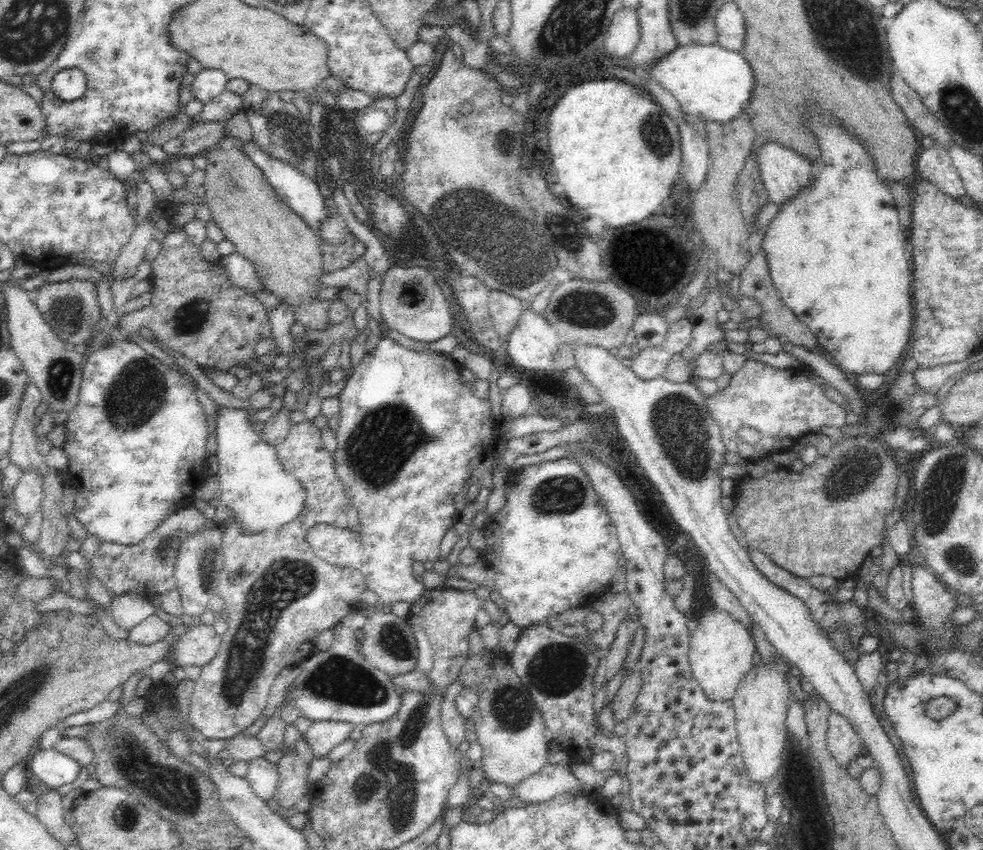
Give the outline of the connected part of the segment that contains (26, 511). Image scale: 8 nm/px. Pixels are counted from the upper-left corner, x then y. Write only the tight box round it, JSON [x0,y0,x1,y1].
[12,469,44,518]

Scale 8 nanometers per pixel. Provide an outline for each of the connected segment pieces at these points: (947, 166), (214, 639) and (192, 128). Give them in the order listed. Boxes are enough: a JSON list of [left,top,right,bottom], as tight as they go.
[[916,144,966,199],[172,623,221,668],[161,119,229,157]]

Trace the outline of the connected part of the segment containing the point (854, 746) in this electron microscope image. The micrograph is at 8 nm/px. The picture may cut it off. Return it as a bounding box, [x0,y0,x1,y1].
[826,711,864,769]

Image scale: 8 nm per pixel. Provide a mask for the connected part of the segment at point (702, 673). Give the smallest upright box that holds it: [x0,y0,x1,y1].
[688,605,755,700]

